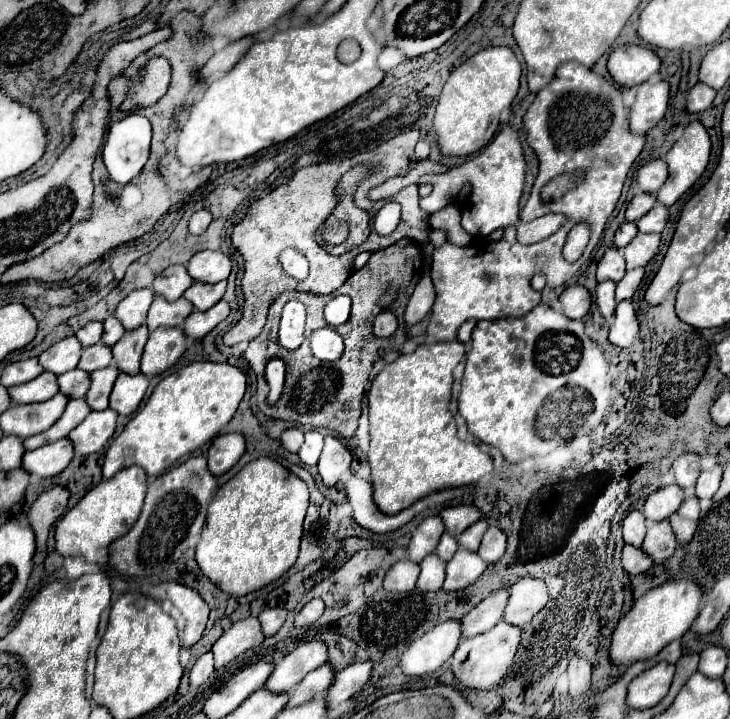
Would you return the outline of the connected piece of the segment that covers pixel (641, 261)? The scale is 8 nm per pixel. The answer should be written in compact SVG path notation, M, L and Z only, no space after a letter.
M640 234L624 248L626 258L626 270L646 266L660 246L660 234Z

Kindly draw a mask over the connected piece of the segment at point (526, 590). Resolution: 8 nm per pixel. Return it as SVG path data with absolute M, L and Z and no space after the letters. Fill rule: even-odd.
M522 578L510 586L508 604L504 608L504 620L514 626L530 622L546 604L546 584L538 578Z

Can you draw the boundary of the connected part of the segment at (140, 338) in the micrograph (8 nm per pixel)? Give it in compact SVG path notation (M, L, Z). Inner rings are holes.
M140 326L132 332L126 332L118 344L112 346L116 368L124 374L138 374L140 372L140 358L144 344L148 340L148 328Z

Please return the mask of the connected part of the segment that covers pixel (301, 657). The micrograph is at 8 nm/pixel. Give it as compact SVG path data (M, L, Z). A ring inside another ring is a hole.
M306 642L300 644L296 650L286 654L266 680L264 688L278 694L290 692L308 672L326 664L326 646L322 642Z

